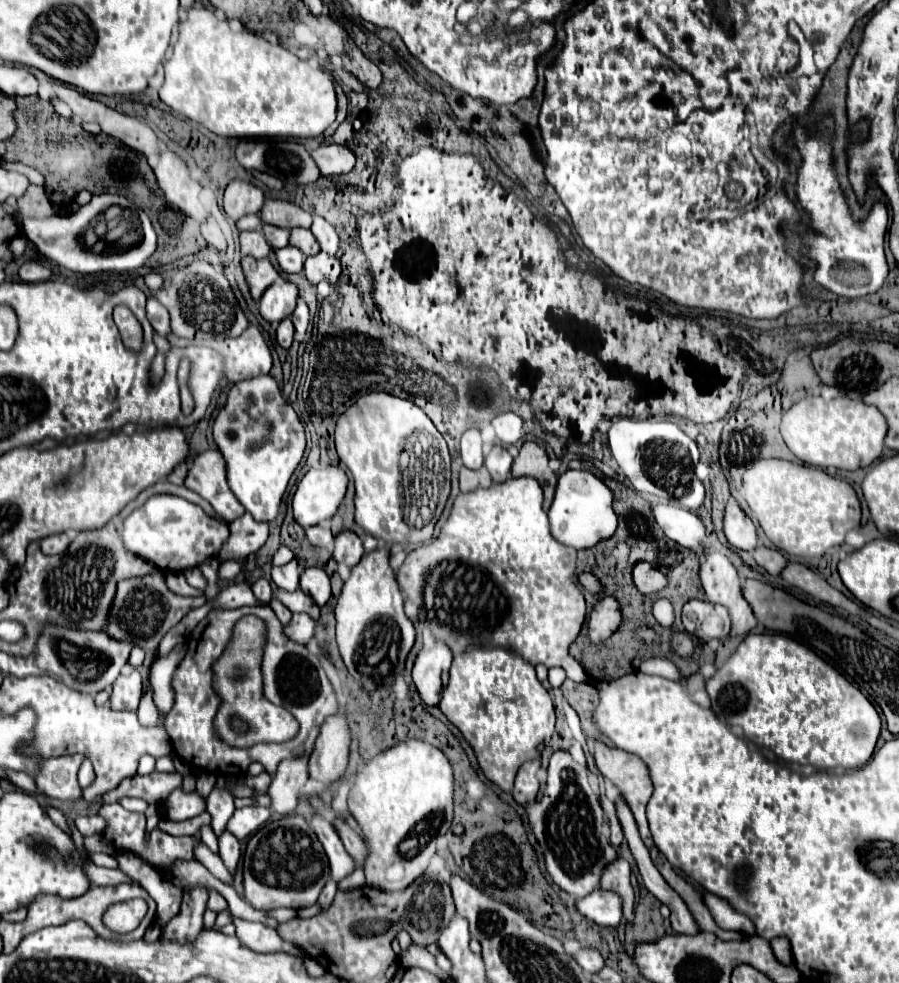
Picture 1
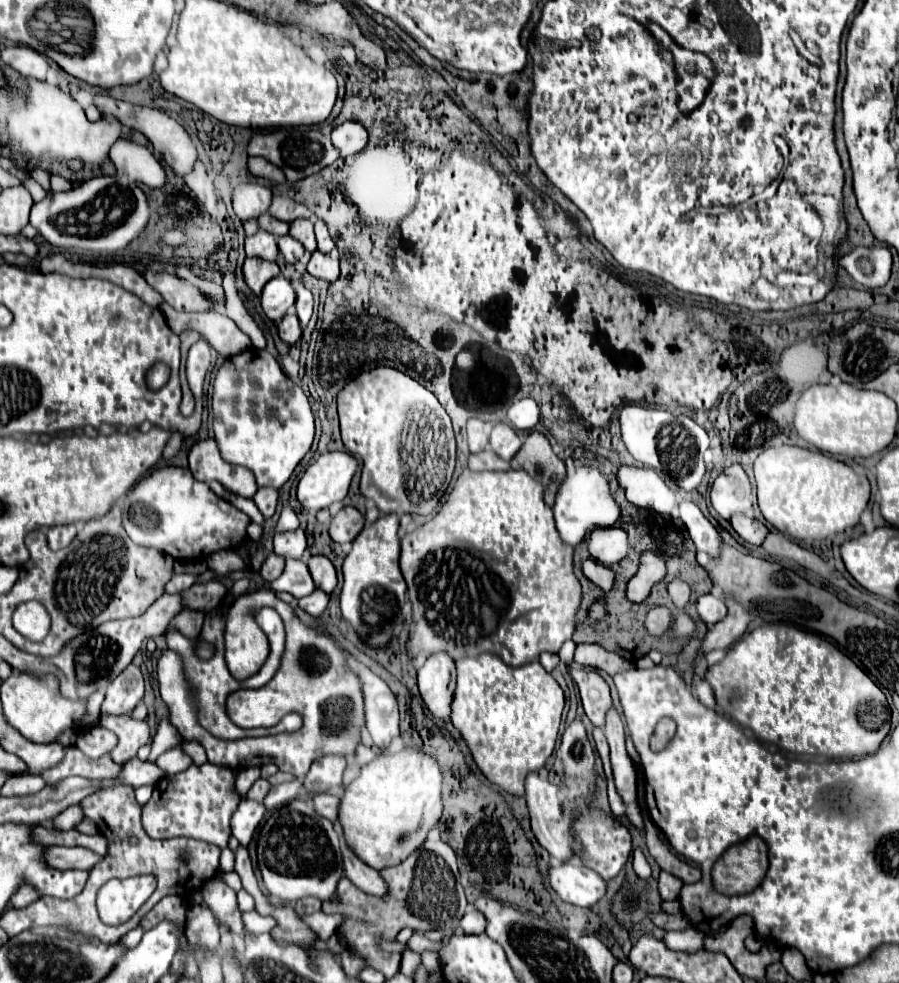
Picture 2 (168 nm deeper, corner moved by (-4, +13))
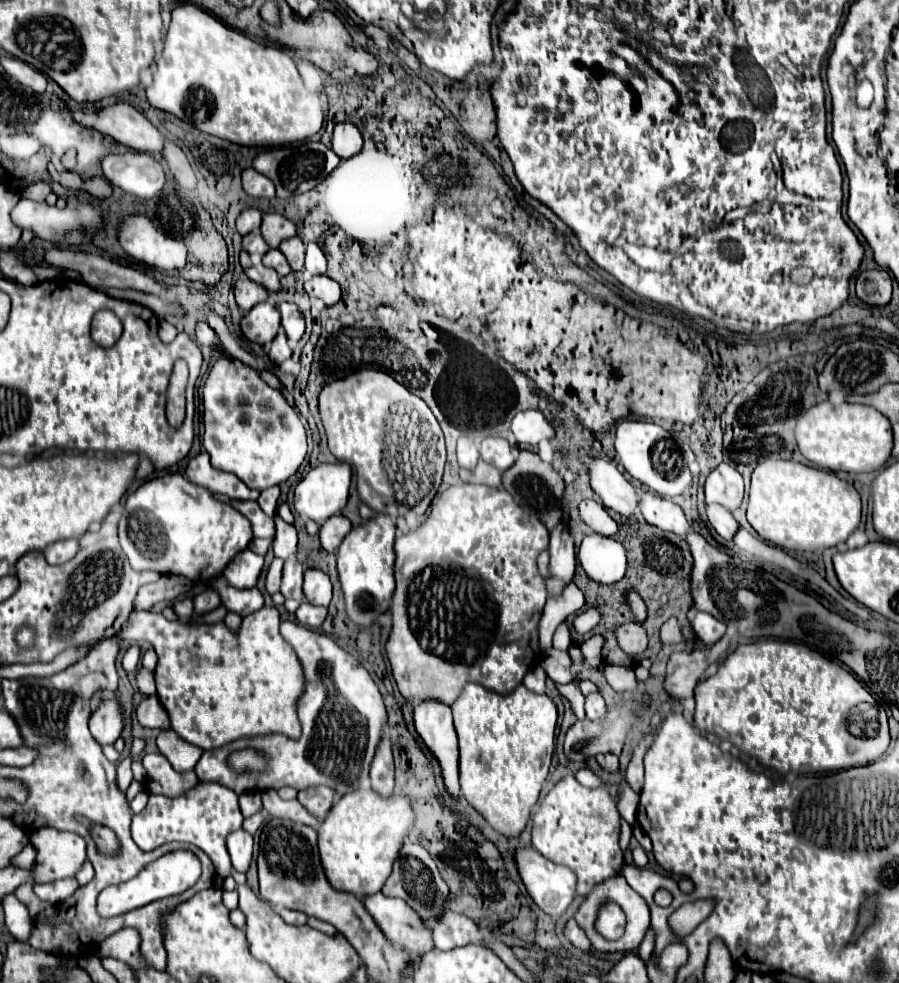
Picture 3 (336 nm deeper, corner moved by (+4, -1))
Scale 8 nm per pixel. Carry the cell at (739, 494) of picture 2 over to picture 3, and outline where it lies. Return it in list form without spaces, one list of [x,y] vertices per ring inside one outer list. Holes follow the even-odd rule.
[[[720,463],[706,479],[706,505],[718,503],[728,511],[736,511],[744,497],[742,475],[728,463]]]

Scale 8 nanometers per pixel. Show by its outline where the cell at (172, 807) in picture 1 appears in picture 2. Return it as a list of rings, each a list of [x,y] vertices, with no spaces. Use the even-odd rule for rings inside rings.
[[[212,763],[192,765],[182,773],[164,777],[156,783],[150,801],[142,807],[142,827],[152,839],[168,839],[176,835],[202,839],[228,847],[230,817],[242,797],[234,789],[236,773],[230,767],[216,767]]]

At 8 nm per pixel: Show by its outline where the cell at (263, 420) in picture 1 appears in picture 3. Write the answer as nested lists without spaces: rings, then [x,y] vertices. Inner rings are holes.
[[[220,357],[204,383],[204,449],[216,469],[234,473],[250,489],[264,491],[290,479],[306,457],[306,429],[284,395],[238,359]]]

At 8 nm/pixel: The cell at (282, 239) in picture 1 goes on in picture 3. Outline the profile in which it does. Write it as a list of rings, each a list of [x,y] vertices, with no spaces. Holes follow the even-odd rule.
[[[258,231],[246,235],[244,241],[242,241],[242,245],[244,245],[244,249],[246,249],[252,257],[262,257],[262,255],[266,255],[266,253],[270,251],[268,243],[262,239],[262,235],[260,235]]]

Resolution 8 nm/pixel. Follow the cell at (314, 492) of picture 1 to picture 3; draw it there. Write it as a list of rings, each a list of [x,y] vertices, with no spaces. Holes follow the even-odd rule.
[[[322,463],[314,467],[294,489],[296,513],[322,525],[346,505],[350,481],[352,469],[348,463]]]

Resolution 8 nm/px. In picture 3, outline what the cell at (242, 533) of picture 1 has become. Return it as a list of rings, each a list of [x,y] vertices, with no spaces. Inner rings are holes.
[[[270,487],[270,489],[262,491],[260,497],[258,497],[258,505],[260,505],[262,511],[264,511],[266,515],[270,515],[270,517],[274,517],[274,513],[276,513],[278,495],[280,495],[280,489],[278,489],[278,487]]]

